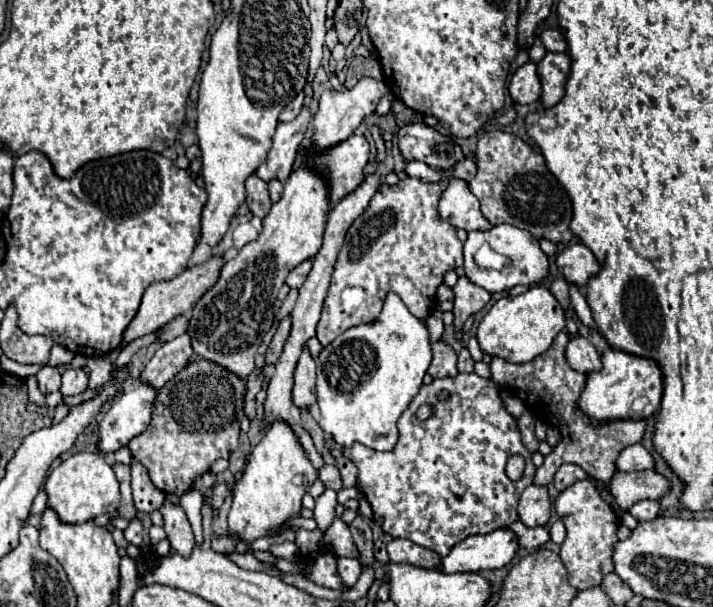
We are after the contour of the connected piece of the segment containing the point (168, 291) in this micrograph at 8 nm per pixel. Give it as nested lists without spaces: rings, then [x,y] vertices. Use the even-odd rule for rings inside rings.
[[[212,257],[212,259],[208,259],[208,261],[202,263],[202,265],[194,265],[194,267],[184,269],[184,271],[182,271],[180,275],[176,275],[174,279],[152,283],[152,285],[146,289],[144,297],[142,297],[142,303],[140,303],[140,309],[138,309],[136,317],[134,317],[134,319],[130,321],[130,325],[126,327],[126,331],[124,331],[124,335],[122,335],[122,343],[118,345],[118,349],[122,349],[126,343],[130,343],[130,341],[134,341],[134,339],[138,339],[138,337],[142,337],[142,335],[148,335],[148,333],[160,329],[162,325],[166,325],[168,321],[176,319],[178,315],[188,313],[188,311],[194,307],[194,303],[216,283],[218,271],[220,271],[222,263],[224,263],[222,257]]]

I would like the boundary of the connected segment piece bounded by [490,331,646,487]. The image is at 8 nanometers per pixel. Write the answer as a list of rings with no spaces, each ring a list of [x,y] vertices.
[[[560,331],[554,343],[550,345],[550,349],[538,355],[530,363],[514,364],[492,357],[490,365],[492,380],[497,385],[512,391],[518,390],[518,397],[526,401],[528,411],[536,411],[536,417],[540,421],[560,429],[562,441],[552,449],[550,455],[544,457],[542,467],[536,471],[534,485],[546,487],[548,483],[552,483],[554,473],[558,471],[562,463],[574,463],[582,467],[588,475],[608,483],[610,475],[614,475],[614,461],[618,457],[618,451],[622,451],[622,447],[640,443],[646,423],[644,421],[618,421],[618,423],[606,423],[606,427],[590,427],[590,423],[586,423],[586,417],[578,415],[578,409],[574,407],[574,403],[578,401],[578,395],[582,393],[582,383],[586,383],[586,375],[574,371],[566,363],[566,357],[564,357],[566,343],[568,343],[568,335],[566,331]]]

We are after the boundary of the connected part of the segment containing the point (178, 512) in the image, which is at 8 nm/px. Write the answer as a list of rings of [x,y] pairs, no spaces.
[[[168,493],[160,509],[160,513],[164,515],[164,531],[168,535],[172,549],[182,557],[190,557],[194,549],[194,535],[190,529],[190,521],[186,513],[176,505],[176,499],[178,499],[176,495]]]

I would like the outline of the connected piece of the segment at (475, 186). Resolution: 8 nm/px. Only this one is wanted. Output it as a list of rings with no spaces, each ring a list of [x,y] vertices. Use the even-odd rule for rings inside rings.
[[[498,129],[486,131],[478,139],[476,165],[478,173],[470,181],[470,191],[478,197],[480,211],[492,225],[510,223],[530,231],[536,239],[548,239],[552,243],[568,243],[572,239],[568,227],[572,219],[572,203],[564,187],[548,171],[544,157],[530,145]]]

